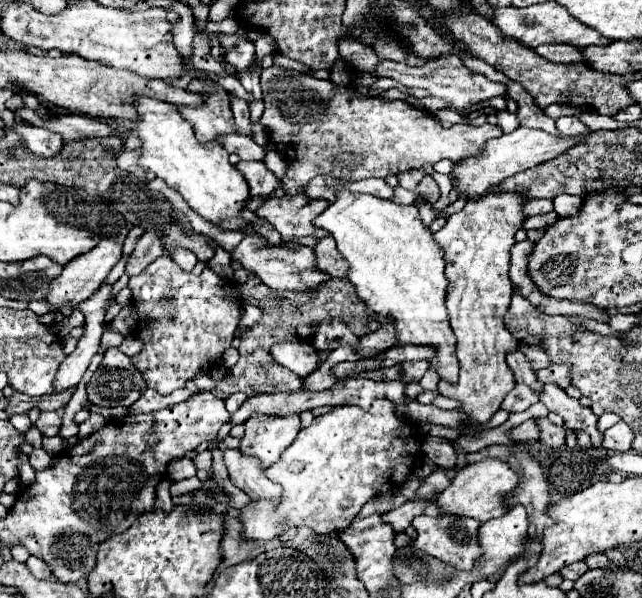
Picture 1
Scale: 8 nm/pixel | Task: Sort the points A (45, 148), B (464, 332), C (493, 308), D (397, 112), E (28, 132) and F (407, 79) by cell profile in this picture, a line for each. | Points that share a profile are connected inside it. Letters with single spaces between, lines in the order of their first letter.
A E
B C
D
F

